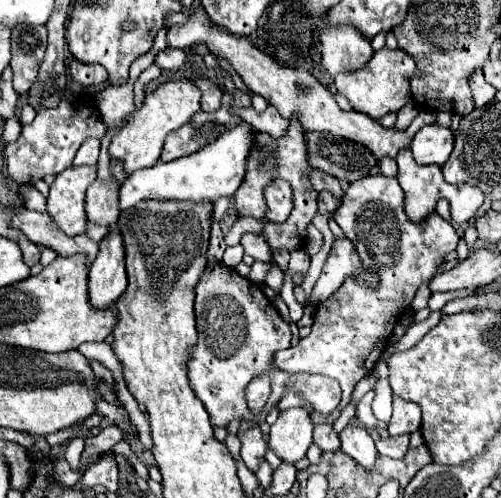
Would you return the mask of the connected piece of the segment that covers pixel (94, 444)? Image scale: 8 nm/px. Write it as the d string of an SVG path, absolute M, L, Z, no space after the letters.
M108 426L108 428L104 428L98 436L88 438L88 440L86 440L86 448L84 448L84 452L82 452L82 466L78 468L80 476L82 476L82 470L84 470L84 464L86 464L86 462L92 462L92 460L100 458L102 454L110 452L112 446L114 446L118 440L122 440L122 438L124 438L124 432L122 432L118 426Z

